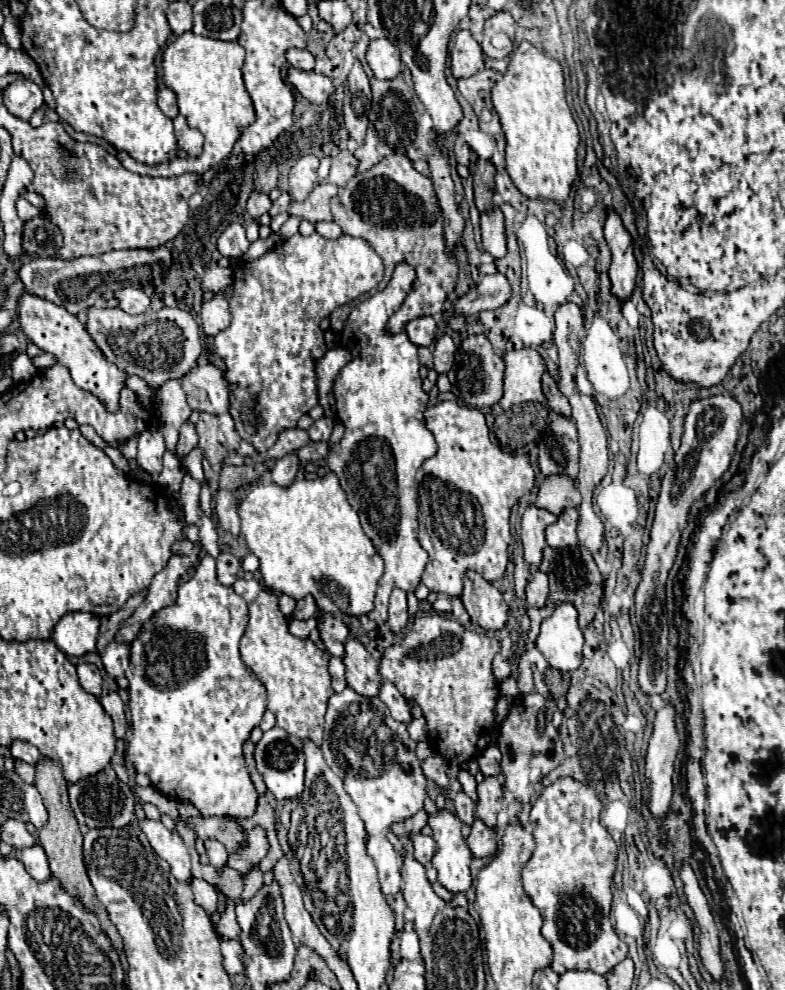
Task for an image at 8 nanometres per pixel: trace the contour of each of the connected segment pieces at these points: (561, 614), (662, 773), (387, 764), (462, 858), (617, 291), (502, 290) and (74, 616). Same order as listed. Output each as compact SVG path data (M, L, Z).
M560 604L550 618L540 626L536 648L544 654L552 668L560 672L574 672L582 662L584 636L578 626L578 612L574 604Z
M664 702L664 708L658 710L656 720L654 720L654 734L648 742L648 752L646 752L646 784L650 788L650 810L656 818L664 818L670 806L670 798L674 792L672 784L672 774L674 774L674 760L680 748L680 738L676 730L676 710L670 702Z
M346 688L328 702L322 752L326 764L342 778L346 792L358 806L366 832L372 836L368 840L368 854L374 858L382 894L390 900L400 892L402 876L400 854L386 840L386 830L392 822L406 820L422 810L426 796L426 778L416 758L416 742L408 736L406 724L392 720L388 706L380 698L366 698Z
M444 808L430 816L428 824L436 840L432 864L438 870L438 882L442 882L454 894L468 890L472 884L470 878L472 854L460 834L462 820Z
M614 210L608 212L604 236L612 250L612 266L608 272L612 280L612 294L620 300L626 300L634 290L638 262L634 256L634 240Z
M496 272L484 276L474 292L462 296L452 304L454 314L480 314L484 310L496 310L504 306L512 296L510 282L504 274Z
M70 612L54 628L52 640L64 654L84 656L96 650L100 618L88 612Z

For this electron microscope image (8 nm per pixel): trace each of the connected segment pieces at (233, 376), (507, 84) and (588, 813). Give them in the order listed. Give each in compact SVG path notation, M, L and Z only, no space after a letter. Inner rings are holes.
M294 234L292 238L284 240L284 244L278 244L276 248L272 248L270 252L266 252L260 260L256 262L242 262L236 270L234 270L234 282L230 284L232 288L232 298L230 298L230 326L224 328L222 332L218 332L214 336L214 352L226 362L226 380L232 384L232 396L230 396L230 414L236 422L236 430L240 432L240 436L248 442L252 442L256 446L258 452L264 452L268 448L272 448L272 444L278 440L278 434L286 428L296 428L300 416L304 416L312 406L318 404L318 392L316 392L316 372L314 372L314 362L324 356L326 352L326 344L324 344L324 332L320 330L320 320L326 318L334 308L348 304L352 300L356 300L358 296L370 292L372 288L376 288L380 284L384 276L384 264L380 260L380 256L376 256L376 252L372 252L372 246L366 240L342 234L338 240L328 240L322 238L320 234L312 234L312 236L302 236L302 234Z
M522 42L510 56L510 66L492 88L492 102L506 136L506 172L526 198L564 202L578 176L578 126L566 104L562 66L530 42Z
M558 778L556 782L546 786L530 812L536 850L522 870L522 884L526 896L542 914L542 936L554 950L550 968L556 974L564 974L568 970L592 970L598 974L606 974L628 956L628 946L622 944L610 922L612 876L616 870L618 846L608 830L600 824L600 812L602 802L598 800L596 792L588 784L582 784L574 778Z

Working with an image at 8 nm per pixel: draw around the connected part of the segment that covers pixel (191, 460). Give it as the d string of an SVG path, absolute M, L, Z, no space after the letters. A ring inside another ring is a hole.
M194 448L194 450L190 452L190 456L186 456L184 466L186 466L186 472L188 472L198 484L206 484L204 470L202 470L202 452L200 452L200 448Z

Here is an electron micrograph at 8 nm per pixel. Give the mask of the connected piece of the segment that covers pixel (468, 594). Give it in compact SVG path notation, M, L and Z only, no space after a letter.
M466 572L462 602L472 622L484 630L502 630L508 620L508 604L502 592L486 582L478 572Z

